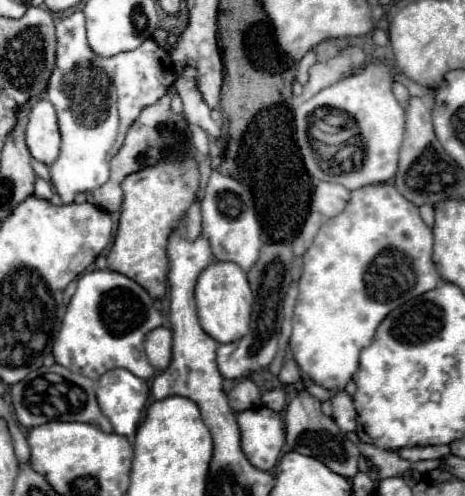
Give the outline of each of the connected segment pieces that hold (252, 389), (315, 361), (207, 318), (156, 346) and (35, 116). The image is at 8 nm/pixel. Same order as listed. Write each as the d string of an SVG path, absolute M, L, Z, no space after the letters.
M244 377L236 381L232 391L228 393L228 399L234 411L246 411L246 409L254 409L260 405L260 391L252 379Z
M390 183L366 185L352 191L346 209L332 219L326 219L312 243L304 253L304 269L298 283L298 299L292 315L290 349L292 355L314 383L338 391L358 371L358 355L370 345L376 327L398 305L434 289L440 275L432 261L432 229L422 221L414 203L406 201Z
M220 261L208 265L200 273L196 283L196 305L198 305L198 319L202 329L218 343L232 343L244 337L250 325L254 295L250 291L246 273L240 269L240 265L220 263Z
M158 327L154 331L150 331L144 339L144 349L146 349L146 357L150 361L150 365L154 369L164 371L170 365L170 357L172 357L172 333L166 327Z
M40 99L28 117L26 127L26 145L34 159L50 165L60 151L60 133L56 111L48 99Z

